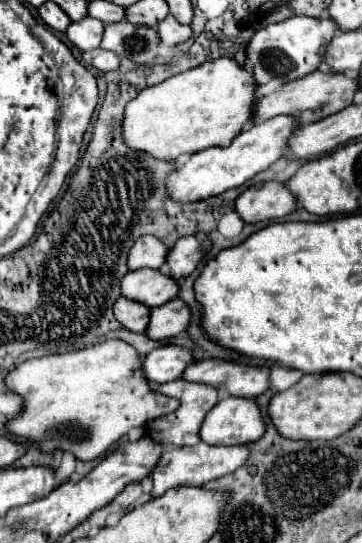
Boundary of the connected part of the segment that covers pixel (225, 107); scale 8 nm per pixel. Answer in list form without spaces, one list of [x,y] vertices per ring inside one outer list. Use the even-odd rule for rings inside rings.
[[[218,57],[210,63],[174,75],[154,87],[146,87],[126,105],[122,135],[128,147],[146,151],[156,159],[178,159],[212,145],[230,145],[230,141],[254,123],[256,79],[250,67],[230,57]]]

